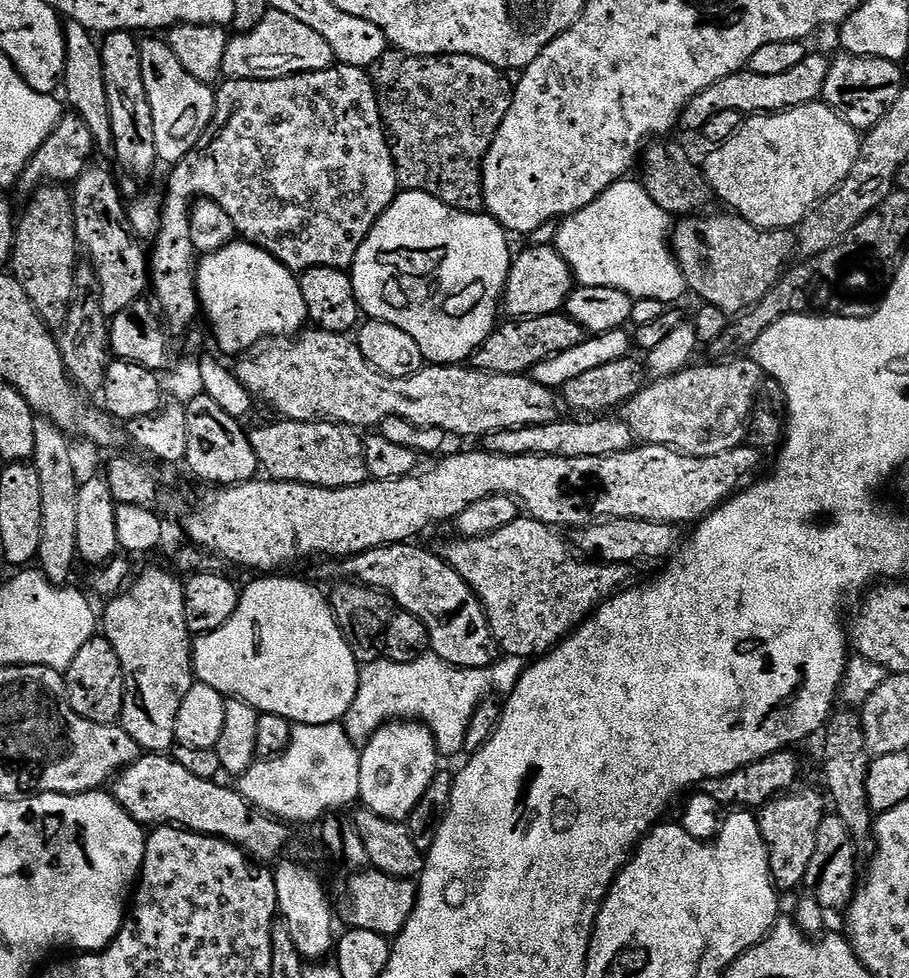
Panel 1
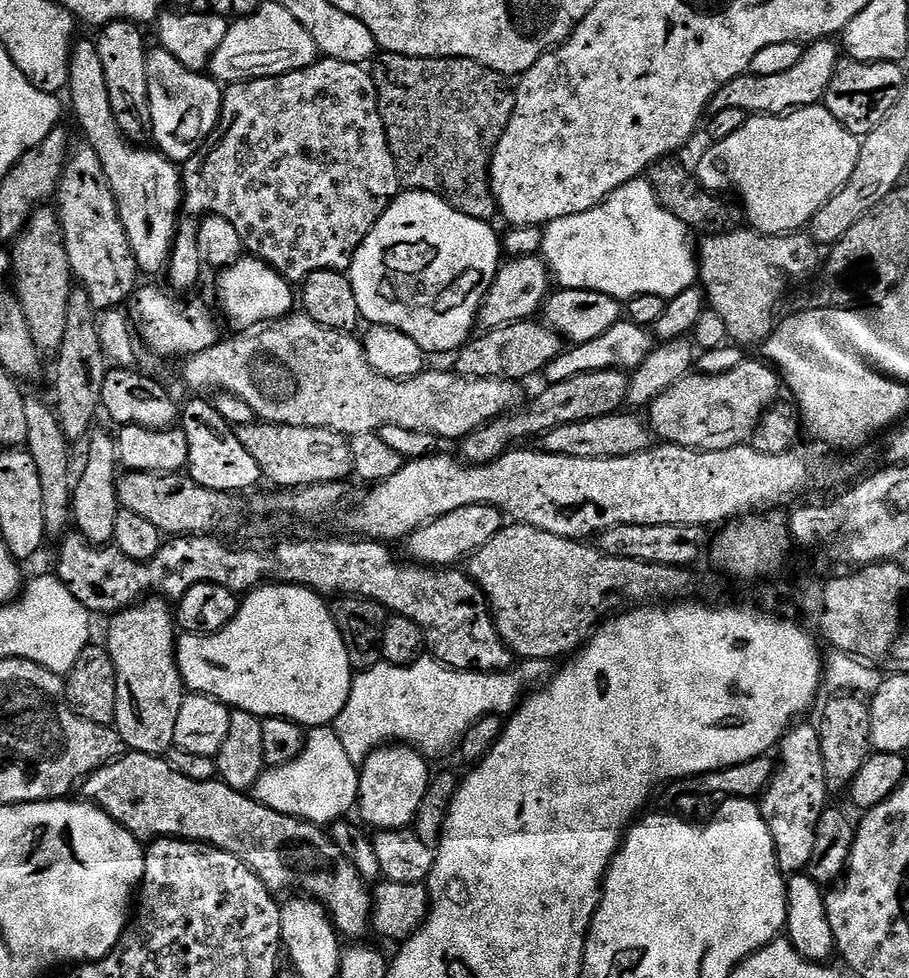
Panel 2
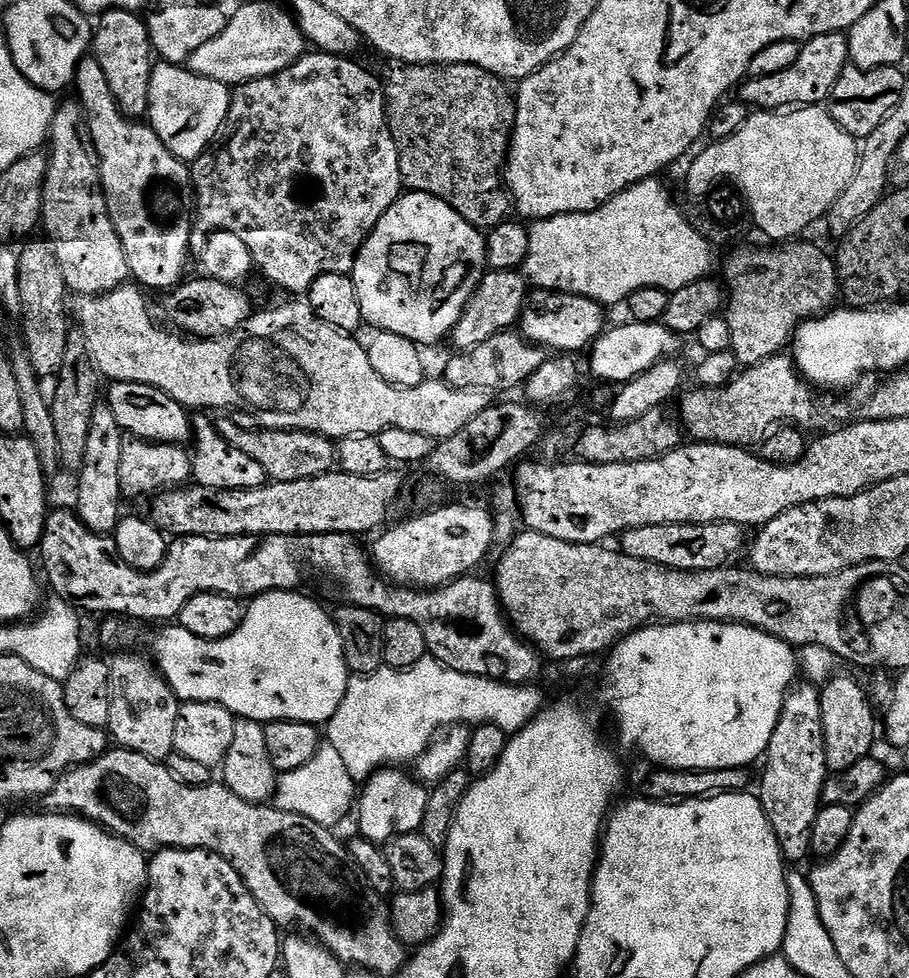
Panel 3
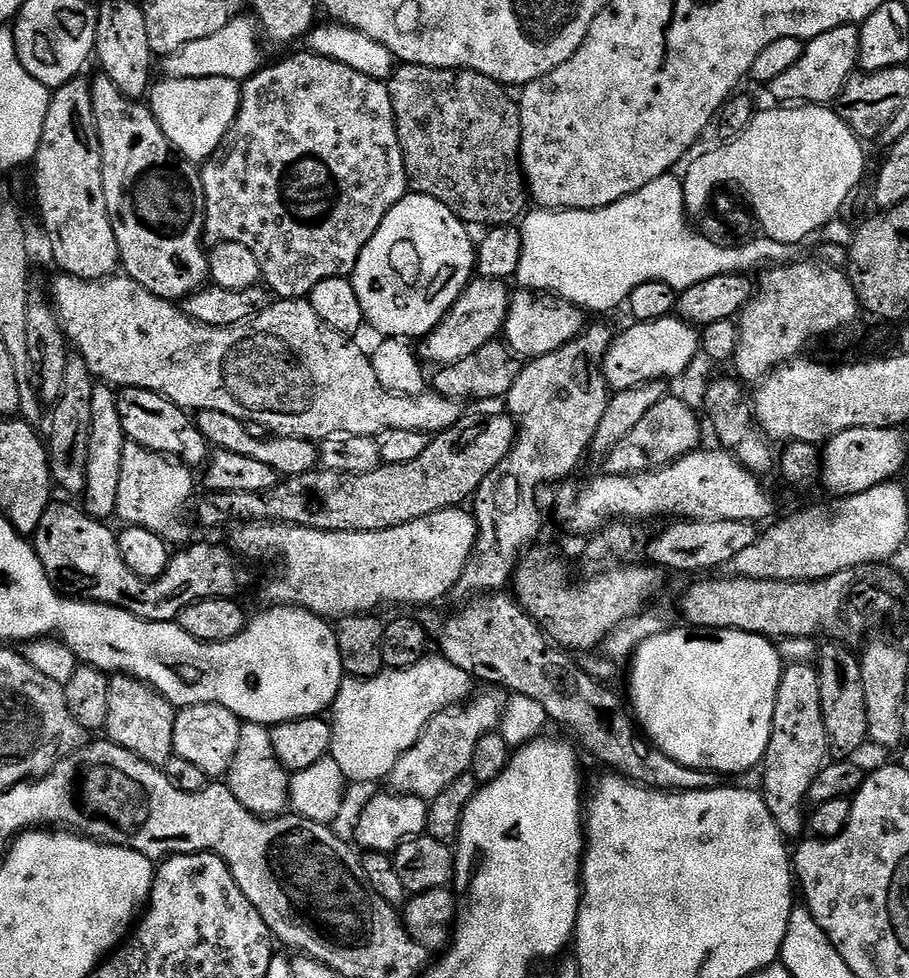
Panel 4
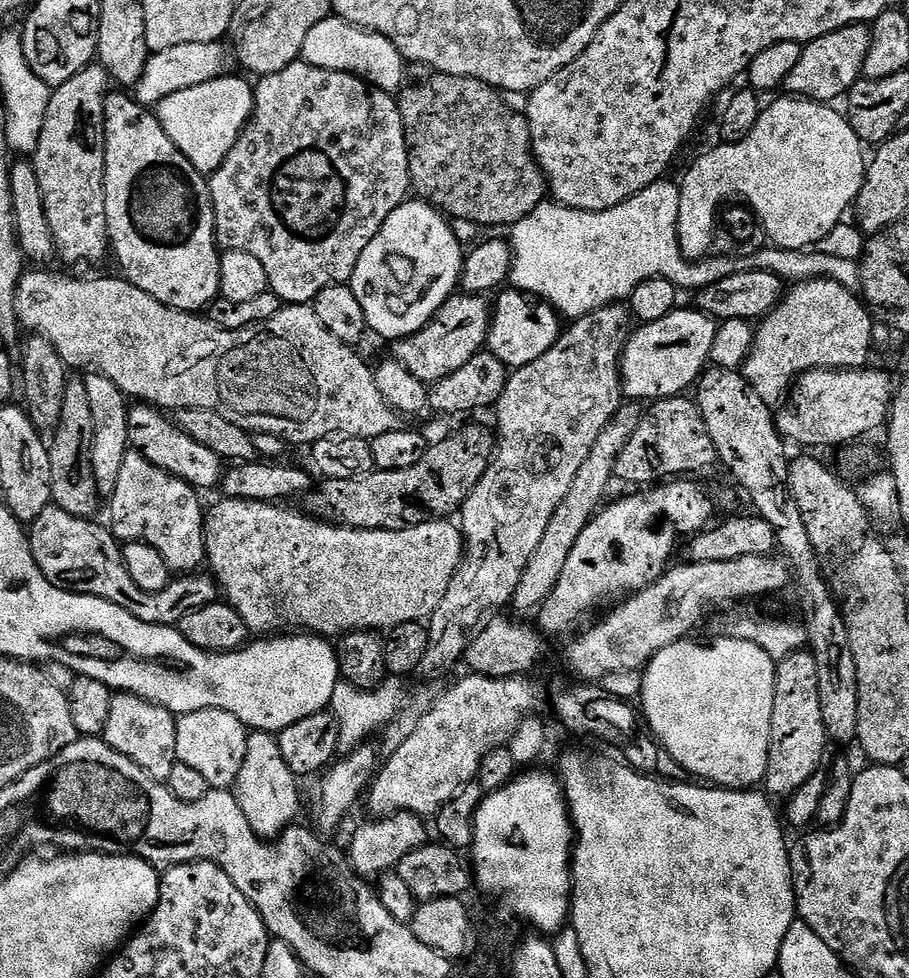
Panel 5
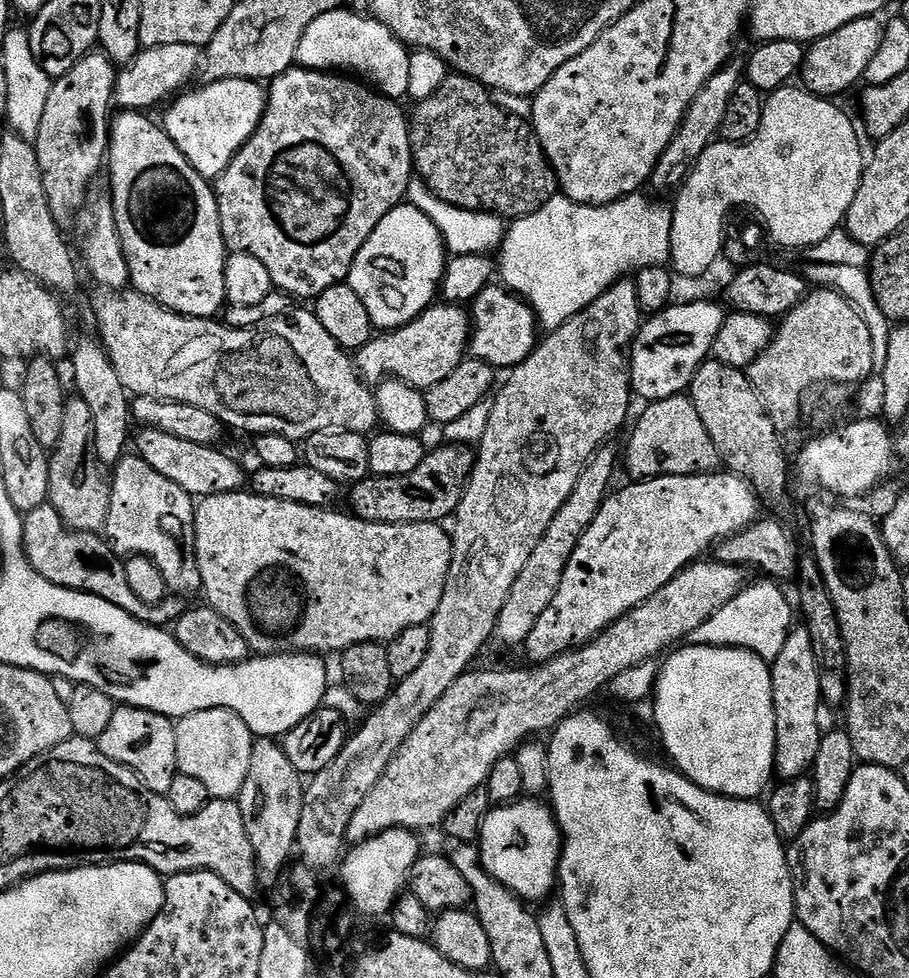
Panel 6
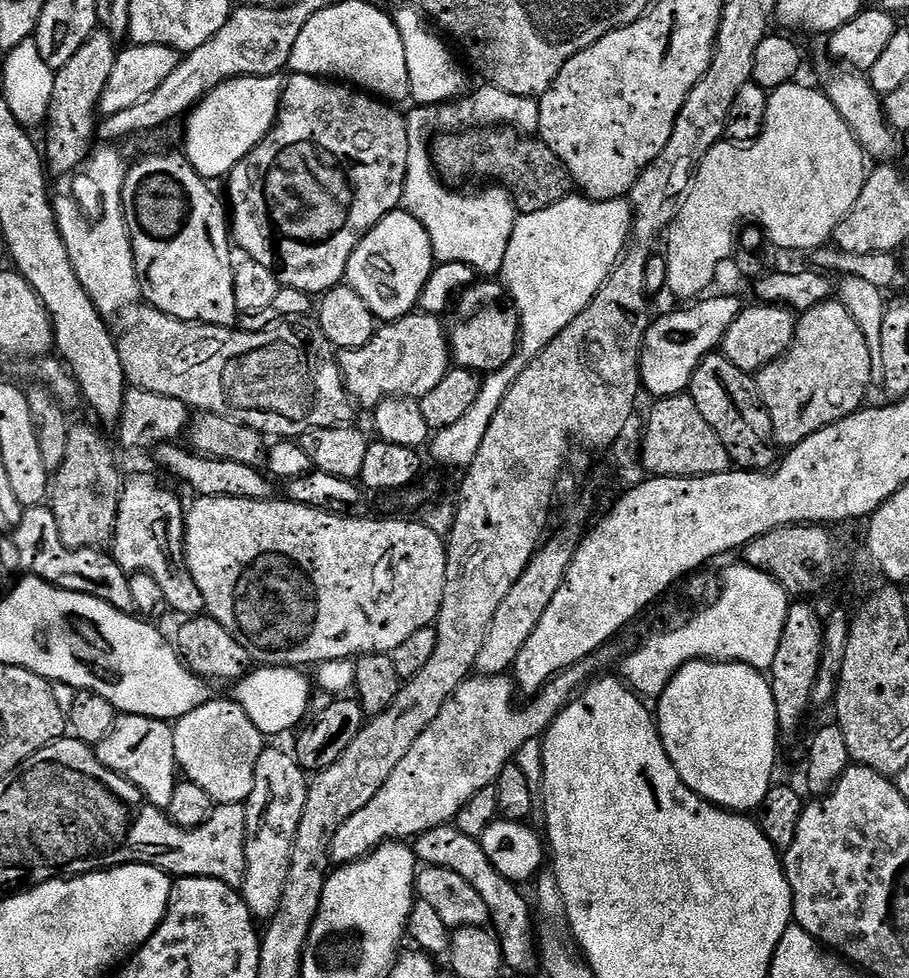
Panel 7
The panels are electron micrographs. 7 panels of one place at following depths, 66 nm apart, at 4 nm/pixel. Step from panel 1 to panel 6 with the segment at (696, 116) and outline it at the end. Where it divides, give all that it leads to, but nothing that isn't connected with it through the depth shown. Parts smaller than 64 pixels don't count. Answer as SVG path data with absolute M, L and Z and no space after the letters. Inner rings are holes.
M876 16L858 18L854 22L846 22L846 26L834 30L834 34L826 34L811 41L804 53L803 87L816 96L840 98L836 96L850 91L856 83L861 83L866 74L866 66L870 66L882 42L884 24L878 21Z

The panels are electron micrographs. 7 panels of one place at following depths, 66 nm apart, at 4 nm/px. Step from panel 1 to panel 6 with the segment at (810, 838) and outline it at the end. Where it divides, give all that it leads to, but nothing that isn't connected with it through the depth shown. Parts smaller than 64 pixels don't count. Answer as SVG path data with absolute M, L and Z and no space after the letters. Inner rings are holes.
M806 626L793 627L782 646L778 658L770 662L772 669L772 701L776 719L776 745L774 746L775 775L781 781L807 777L818 756L818 742L822 735L820 708L822 709L822 678L818 654L814 654L814 641Z

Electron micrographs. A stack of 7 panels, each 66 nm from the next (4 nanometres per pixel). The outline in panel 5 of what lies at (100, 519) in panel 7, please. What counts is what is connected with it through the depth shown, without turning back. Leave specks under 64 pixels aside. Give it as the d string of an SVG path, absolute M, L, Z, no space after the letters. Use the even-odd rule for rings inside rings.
M80 378L69 379L66 394L62 394L62 418L51 433L48 450L52 503L66 510L66 514L92 518L97 515L96 507L102 503L100 491L94 482L94 466L90 466L90 446L93 438L94 418L84 381Z

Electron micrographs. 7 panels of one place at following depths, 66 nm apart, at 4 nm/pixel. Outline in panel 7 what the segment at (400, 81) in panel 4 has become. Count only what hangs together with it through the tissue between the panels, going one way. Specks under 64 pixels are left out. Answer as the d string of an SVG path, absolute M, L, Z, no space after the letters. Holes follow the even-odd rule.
M481 126L471 130L452 130L447 134L440 134L431 141L430 151L432 153L432 167L435 168L437 176L449 186L460 186L463 180L468 180L472 175L480 182L495 182L497 185L508 189L512 194L512 200L516 204L517 213L537 212L546 210L546 206L554 206L564 196L573 195L574 185L572 175L564 169L564 163L546 146L544 141L533 138L528 134L521 134L511 126Z

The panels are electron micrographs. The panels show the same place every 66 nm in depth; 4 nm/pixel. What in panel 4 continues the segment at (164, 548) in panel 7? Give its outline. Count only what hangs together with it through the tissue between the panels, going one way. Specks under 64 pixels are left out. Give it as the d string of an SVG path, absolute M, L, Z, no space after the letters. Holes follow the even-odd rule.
M131 442L125 443L116 503L116 516L121 520L121 525L150 530L161 536L169 546L187 545L193 536L191 526L184 521L184 507L193 503L192 491L196 484L198 488L197 477L195 480L192 472L189 465L181 464L161 452L146 450Z

